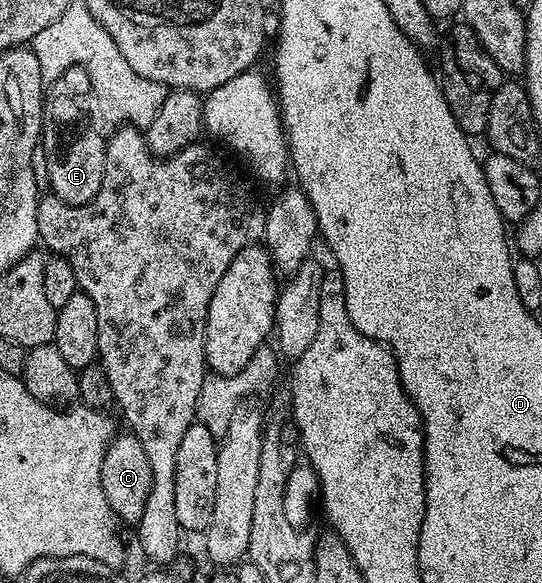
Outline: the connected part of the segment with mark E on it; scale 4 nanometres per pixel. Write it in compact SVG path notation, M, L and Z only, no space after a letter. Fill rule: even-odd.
M57 95L46 102L43 107L43 135L46 153L49 155L47 170L50 174L49 191L59 197L67 205L87 205L99 193L105 176L105 145L106 136L97 131L81 131L67 143L56 143L53 138L57 131L64 129L68 123L73 123L80 117L81 111L77 103L69 95ZM49 138L49 140L47 140Z

